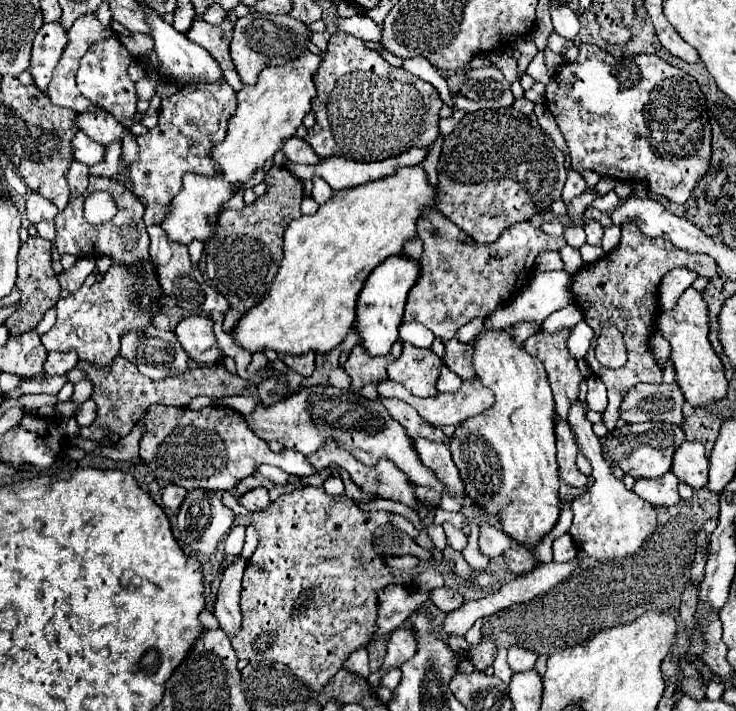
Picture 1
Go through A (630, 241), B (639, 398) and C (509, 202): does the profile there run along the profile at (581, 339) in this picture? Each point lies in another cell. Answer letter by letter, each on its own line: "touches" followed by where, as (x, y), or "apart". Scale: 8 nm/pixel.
A: touches (591, 339)
B: apart
C: apart

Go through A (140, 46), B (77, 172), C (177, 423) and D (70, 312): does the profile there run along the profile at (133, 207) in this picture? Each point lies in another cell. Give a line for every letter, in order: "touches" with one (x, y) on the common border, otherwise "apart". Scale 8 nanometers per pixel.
A: apart
B: touches (84, 192)
C: apart
D: touches (133, 263)

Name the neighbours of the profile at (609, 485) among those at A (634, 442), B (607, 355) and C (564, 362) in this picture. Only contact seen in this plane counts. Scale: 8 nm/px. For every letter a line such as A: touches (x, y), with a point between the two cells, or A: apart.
A: touches (603, 454)
B: apart
C: touches (569, 407)

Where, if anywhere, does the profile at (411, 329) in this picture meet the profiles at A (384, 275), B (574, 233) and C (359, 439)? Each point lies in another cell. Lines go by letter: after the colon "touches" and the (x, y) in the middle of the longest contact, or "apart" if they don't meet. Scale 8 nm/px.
A: touches (398, 331)
B: apart
C: apart

